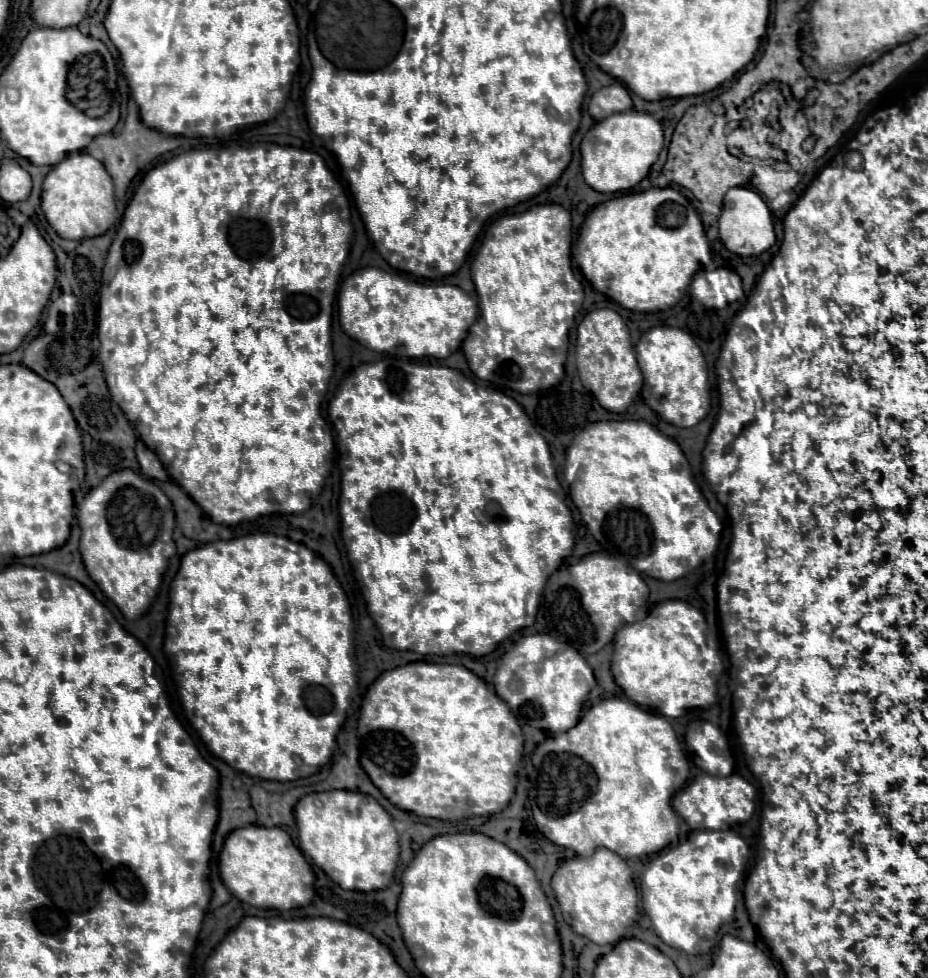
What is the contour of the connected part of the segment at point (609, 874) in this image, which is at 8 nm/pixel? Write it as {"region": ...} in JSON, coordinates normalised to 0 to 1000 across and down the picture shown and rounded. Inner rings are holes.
{"region":[[[643,867],[637,877],[613,877],[596,894],[594,908],[609,943],[641,965],[663,965],[667,953],[686,937],[686,908],[676,881],[654,867]]]}

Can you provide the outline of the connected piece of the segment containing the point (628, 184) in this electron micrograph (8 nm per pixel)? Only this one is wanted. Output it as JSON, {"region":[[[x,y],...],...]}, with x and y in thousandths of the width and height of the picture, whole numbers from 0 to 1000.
{"region":[[[676,112],[641,125],[626,145],[626,176],[643,196],[669,196],[689,188],[714,151],[714,129],[697,115]]]}

